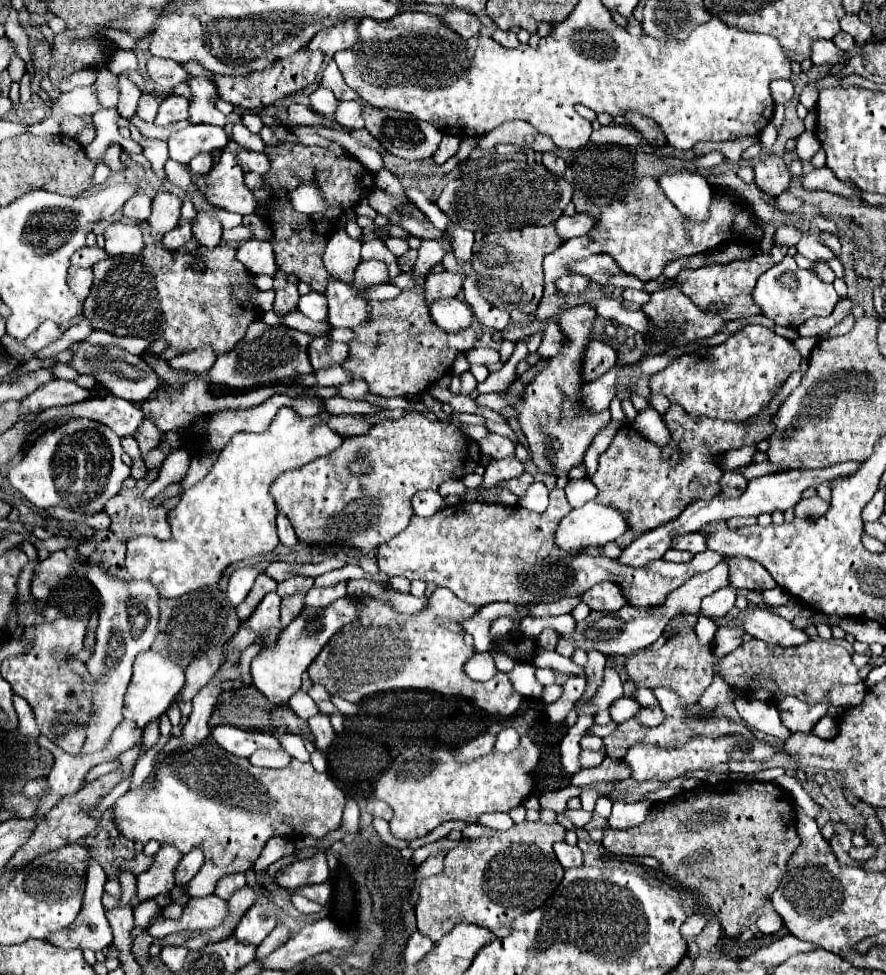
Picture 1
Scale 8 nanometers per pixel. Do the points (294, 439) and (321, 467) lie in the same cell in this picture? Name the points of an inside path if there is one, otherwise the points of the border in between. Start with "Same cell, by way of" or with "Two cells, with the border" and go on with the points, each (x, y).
Two cells, with the border (271, 494), (272, 484), (280, 474), (294, 468), (300, 468), (300, 466), (316, 460), (316, 458), (321, 458), (333, 452), (342, 445), (343, 437)

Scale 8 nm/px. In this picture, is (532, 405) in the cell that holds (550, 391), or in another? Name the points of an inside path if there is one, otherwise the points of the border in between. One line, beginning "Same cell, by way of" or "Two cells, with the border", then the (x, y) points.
Same cell, by way of (544, 399)

